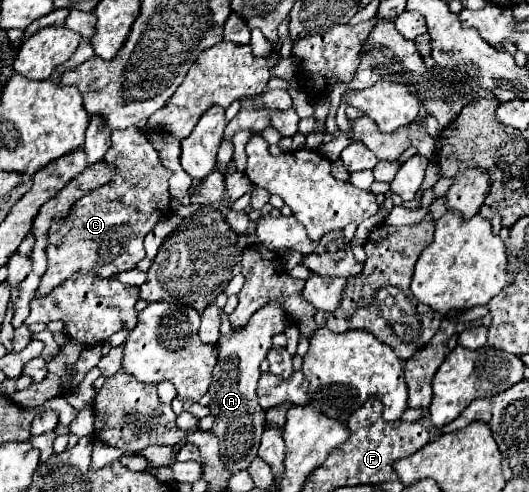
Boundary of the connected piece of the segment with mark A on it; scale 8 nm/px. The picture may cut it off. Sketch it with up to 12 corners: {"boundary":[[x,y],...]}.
{"boundary":[[279,303],[221,337],[211,415],[229,473],[257,457],[265,413],[255,387]]}

